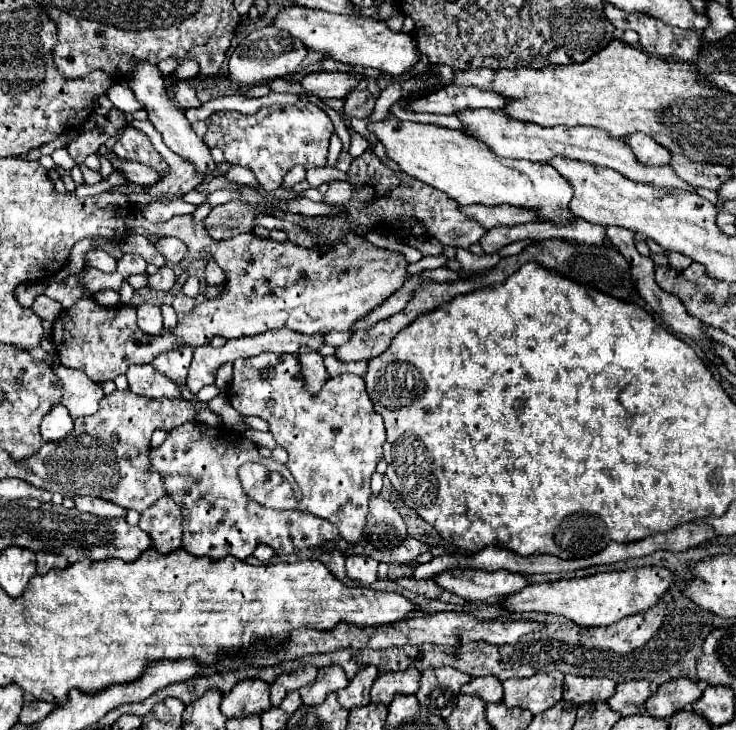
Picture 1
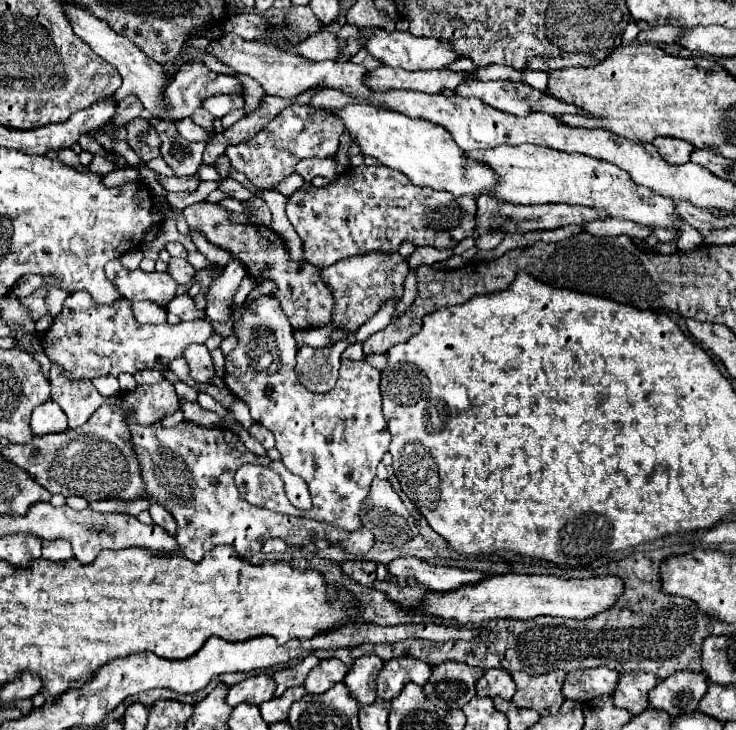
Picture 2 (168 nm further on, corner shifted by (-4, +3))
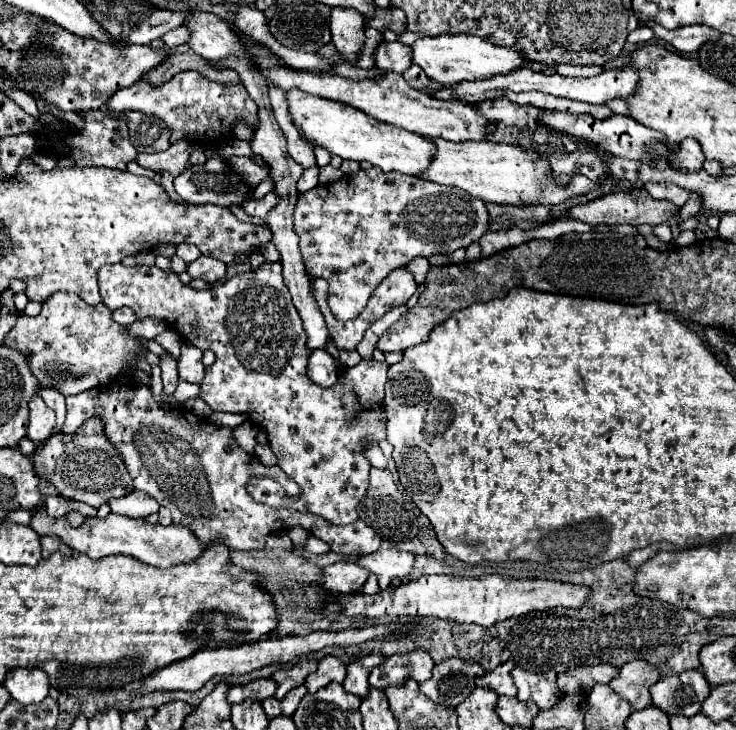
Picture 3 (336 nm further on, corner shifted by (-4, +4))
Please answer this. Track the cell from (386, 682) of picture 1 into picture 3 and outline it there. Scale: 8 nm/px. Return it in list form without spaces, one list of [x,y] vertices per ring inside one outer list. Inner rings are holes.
[[[421,649],[403,655],[391,655],[371,671],[369,683],[379,689],[385,689],[389,685],[399,685],[405,679],[415,679],[421,683],[431,679],[433,665],[435,663],[429,657],[429,653]]]

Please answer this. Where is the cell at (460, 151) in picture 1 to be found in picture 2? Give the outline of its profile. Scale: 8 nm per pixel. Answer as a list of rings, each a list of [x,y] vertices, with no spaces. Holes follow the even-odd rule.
[[[349,104],[333,112],[345,120],[345,128],[357,138],[361,152],[375,156],[383,166],[403,172],[415,186],[429,186],[433,190],[447,190],[453,196],[483,196],[495,188],[499,176],[485,164],[469,158],[451,140],[451,134],[427,120],[409,118],[401,112],[375,108],[371,104]]]

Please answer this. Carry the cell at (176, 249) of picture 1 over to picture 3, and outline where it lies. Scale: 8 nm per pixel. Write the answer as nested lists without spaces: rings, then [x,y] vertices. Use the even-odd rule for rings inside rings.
[[[183,243],[183,245],[177,247],[177,257],[183,259],[185,263],[193,263],[197,257],[201,257],[201,251],[199,251],[195,245],[187,245],[187,243]]]

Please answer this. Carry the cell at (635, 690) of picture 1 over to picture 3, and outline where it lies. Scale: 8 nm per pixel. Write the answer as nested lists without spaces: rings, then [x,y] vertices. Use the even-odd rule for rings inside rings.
[[[643,659],[625,663],[619,669],[619,675],[609,683],[609,687],[627,699],[633,709],[645,709],[651,705],[649,687],[661,679],[659,671],[651,663],[643,663]]]

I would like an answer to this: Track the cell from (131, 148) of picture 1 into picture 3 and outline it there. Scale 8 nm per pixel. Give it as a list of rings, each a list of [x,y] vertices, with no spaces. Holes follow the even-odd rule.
[[[129,111],[125,113],[131,143],[135,143],[135,149],[139,153],[157,153],[165,151],[169,147],[171,129],[157,117],[145,115],[141,111]]]

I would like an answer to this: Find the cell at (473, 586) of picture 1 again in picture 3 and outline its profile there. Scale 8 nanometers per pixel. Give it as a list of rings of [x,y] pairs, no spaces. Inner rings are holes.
[[[381,549],[369,555],[359,555],[357,563],[377,577],[381,589],[387,589],[395,577],[401,579],[409,575],[413,567],[413,555],[397,549]]]

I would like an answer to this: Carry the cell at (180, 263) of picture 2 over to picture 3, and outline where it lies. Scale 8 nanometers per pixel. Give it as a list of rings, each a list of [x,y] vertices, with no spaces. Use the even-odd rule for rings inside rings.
[[[201,255],[197,261],[189,263],[187,273],[191,277],[199,277],[199,279],[205,279],[209,283],[217,283],[217,281],[221,281],[225,277],[227,265],[223,261],[219,261],[219,259],[215,259],[215,257],[203,257]]]

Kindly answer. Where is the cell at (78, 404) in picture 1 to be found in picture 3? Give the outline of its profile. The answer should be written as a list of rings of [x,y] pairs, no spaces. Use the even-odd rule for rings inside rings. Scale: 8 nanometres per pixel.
[[[111,381],[91,391],[67,397],[63,433],[77,431],[91,417],[103,421],[105,435],[119,449],[133,479],[133,487],[145,491],[157,499],[159,505],[167,507],[173,515],[173,523],[189,527],[205,545],[221,541],[227,547],[241,551],[263,549],[265,539],[271,533],[281,533],[293,525],[301,525],[311,535],[329,543],[335,553],[365,555],[375,553],[381,547],[381,537],[377,537],[377,533],[361,519],[341,527],[327,523],[317,515],[257,503],[247,491],[243,491],[249,479],[261,475],[277,479],[283,471],[279,471],[277,465],[265,467],[255,457],[247,455],[233,439],[229,427],[217,427],[185,407],[163,409],[155,403],[151,389],[143,383]]]

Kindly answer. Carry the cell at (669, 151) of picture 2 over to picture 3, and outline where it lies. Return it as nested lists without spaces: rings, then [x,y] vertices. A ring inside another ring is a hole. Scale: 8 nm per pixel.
[[[685,139],[679,147],[675,147],[675,153],[671,155],[671,165],[677,171],[691,173],[703,169],[703,151],[701,145],[695,139]]]

